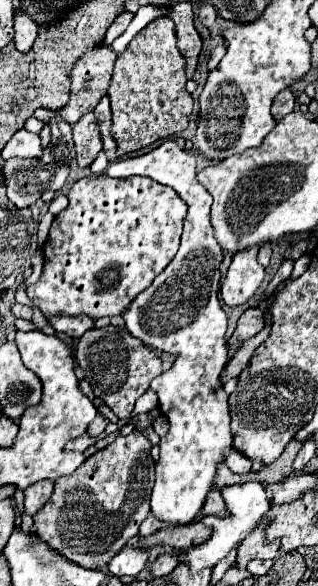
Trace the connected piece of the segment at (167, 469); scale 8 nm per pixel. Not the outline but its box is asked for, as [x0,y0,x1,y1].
[107,140,233,526]

